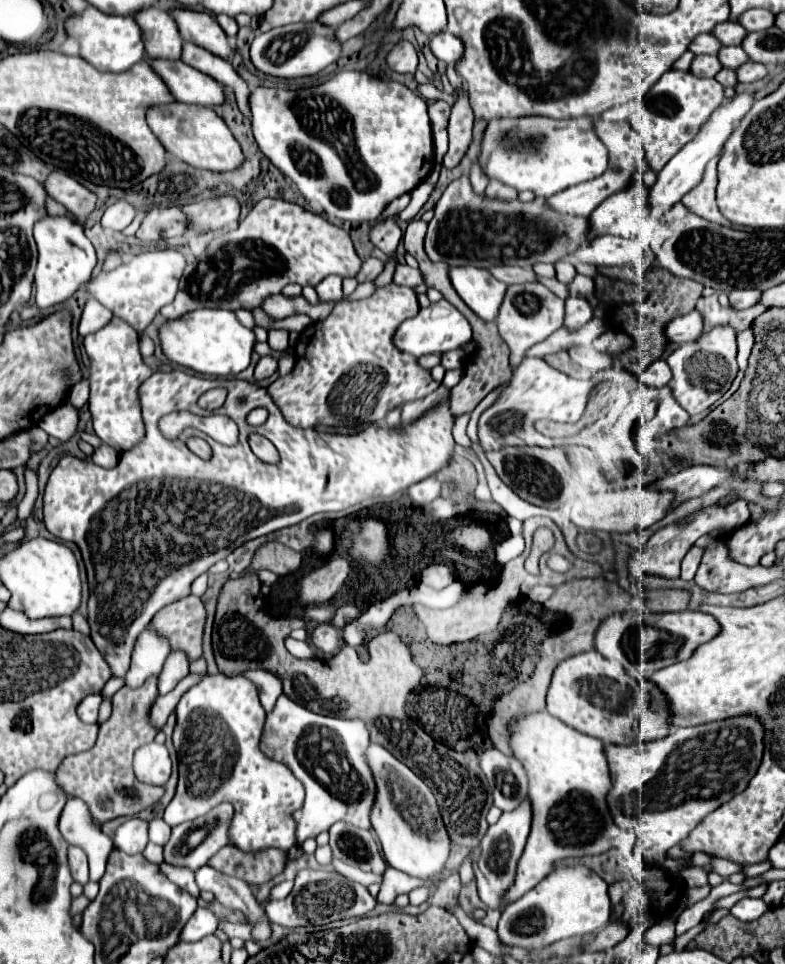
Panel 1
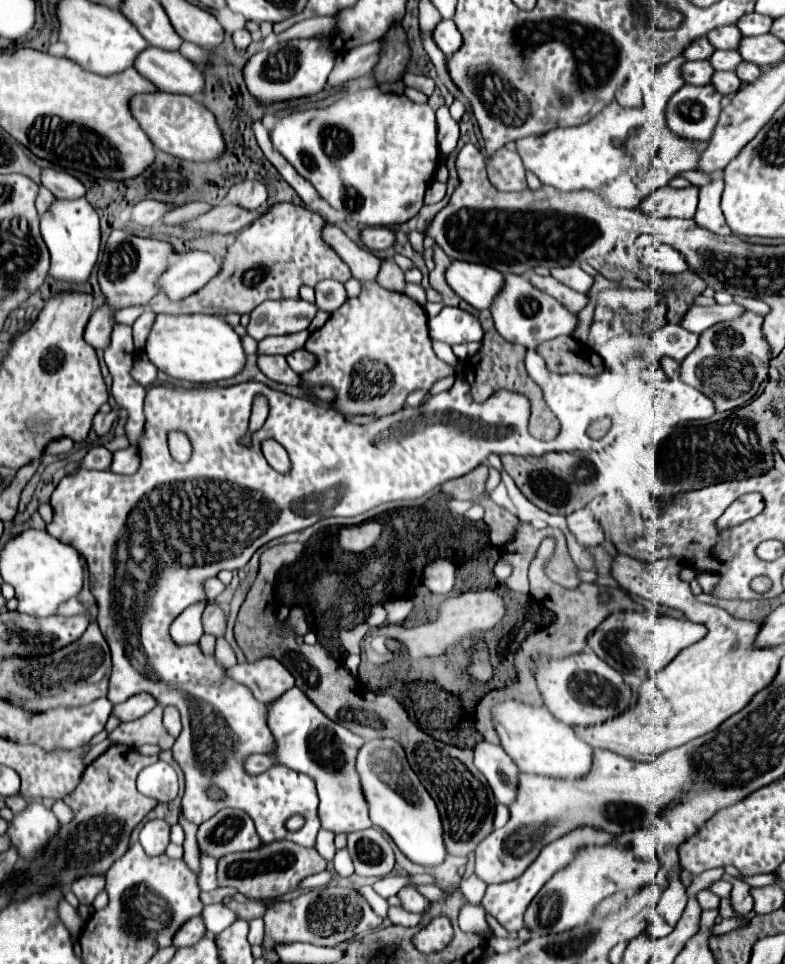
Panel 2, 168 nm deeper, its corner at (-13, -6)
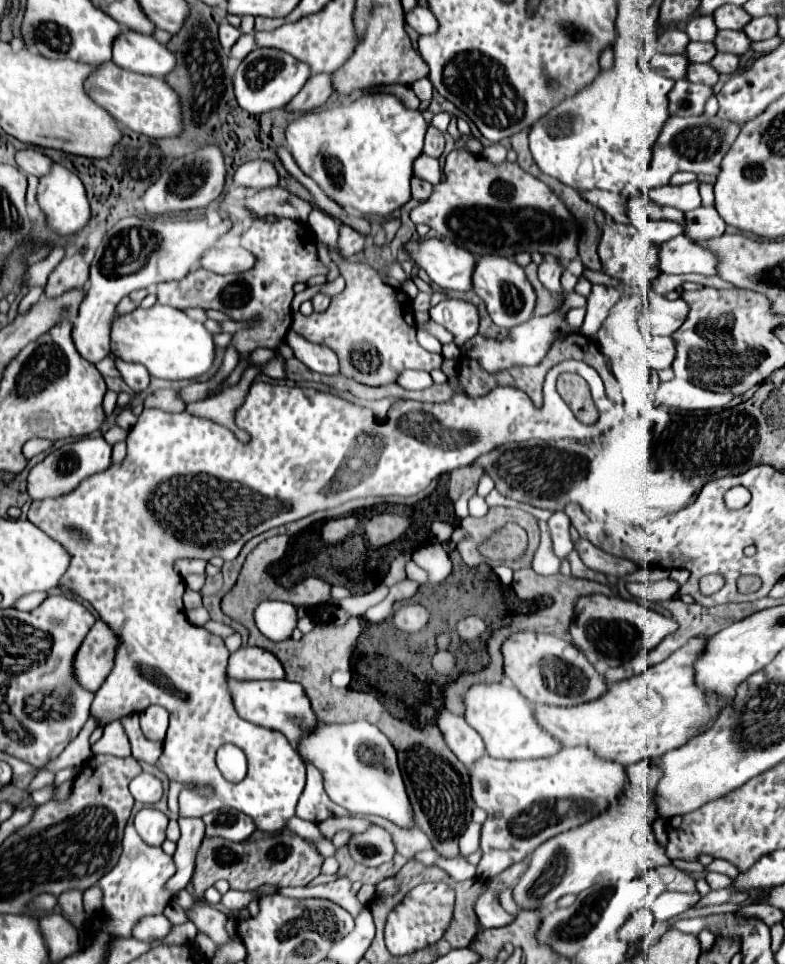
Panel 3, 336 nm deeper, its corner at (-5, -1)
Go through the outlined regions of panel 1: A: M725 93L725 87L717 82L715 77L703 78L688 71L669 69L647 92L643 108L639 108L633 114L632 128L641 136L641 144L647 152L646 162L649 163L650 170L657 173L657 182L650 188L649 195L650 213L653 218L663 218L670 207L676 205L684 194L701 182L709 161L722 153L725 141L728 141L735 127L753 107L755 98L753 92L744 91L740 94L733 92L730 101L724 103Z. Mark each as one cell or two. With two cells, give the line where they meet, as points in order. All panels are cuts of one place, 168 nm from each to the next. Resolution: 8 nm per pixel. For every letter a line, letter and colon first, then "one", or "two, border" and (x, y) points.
A: two, border (723, 103), (708, 116), (692, 138), (657, 173)

